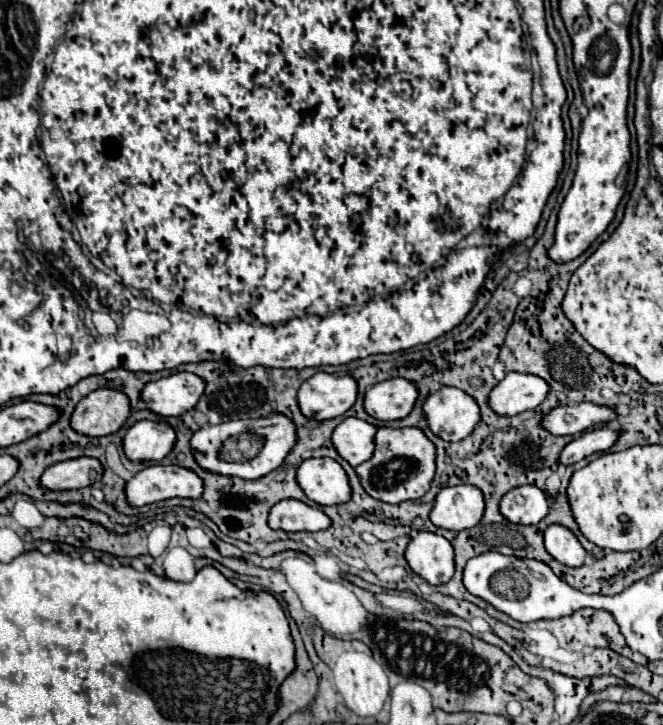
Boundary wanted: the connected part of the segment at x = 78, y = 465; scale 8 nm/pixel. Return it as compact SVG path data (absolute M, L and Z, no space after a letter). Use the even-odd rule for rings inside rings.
M79 457L51 465L41 475L41 485L53 491L81 489L97 483L103 477L103 465L95 457Z

